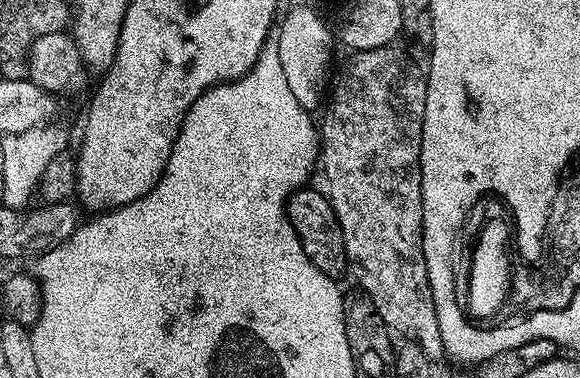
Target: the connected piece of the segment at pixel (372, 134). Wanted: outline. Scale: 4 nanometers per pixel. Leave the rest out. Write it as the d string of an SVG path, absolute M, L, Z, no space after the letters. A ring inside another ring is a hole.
M391 44L351 55L353 58L345 64L344 75L335 79L322 110L324 123L321 121L318 126L318 162L322 170L324 166L324 178L328 181L326 197L342 228L348 268L360 285L357 287L374 300L374 308L389 331L400 333L404 340L420 346L427 358L439 360L445 357L442 332L438 332L438 312L430 297L428 279L424 277L419 246L420 145L428 79L421 63L419 66L411 62L407 52L397 46Z

